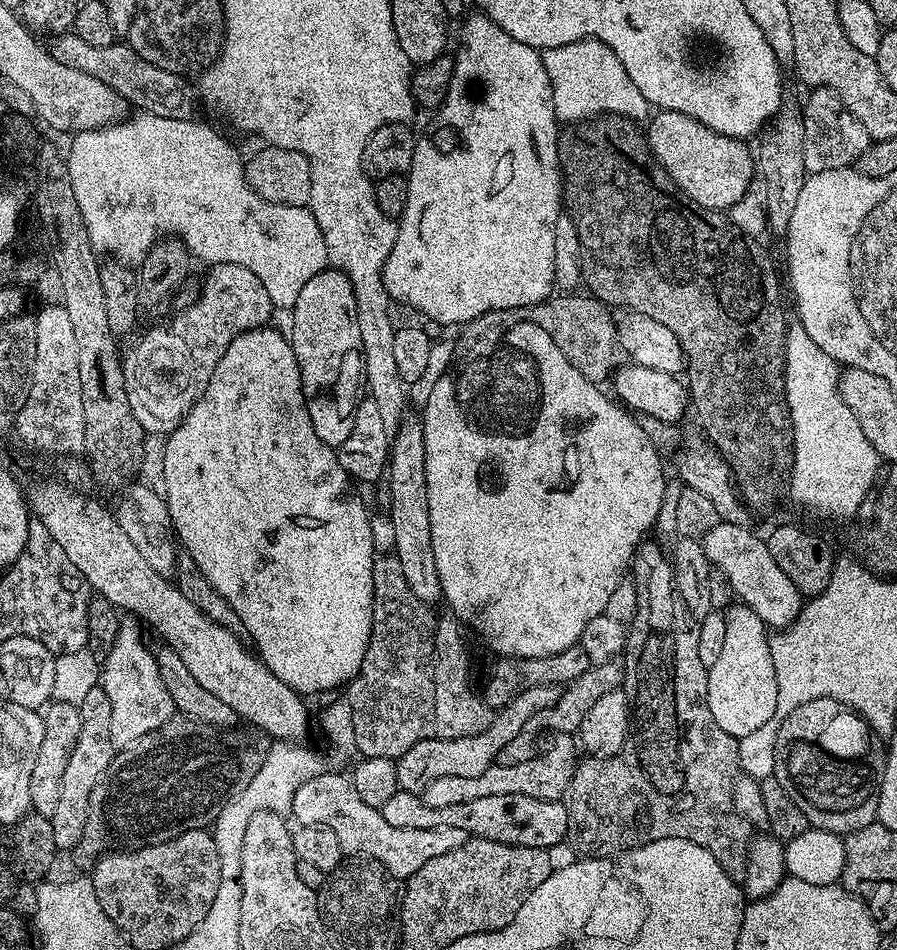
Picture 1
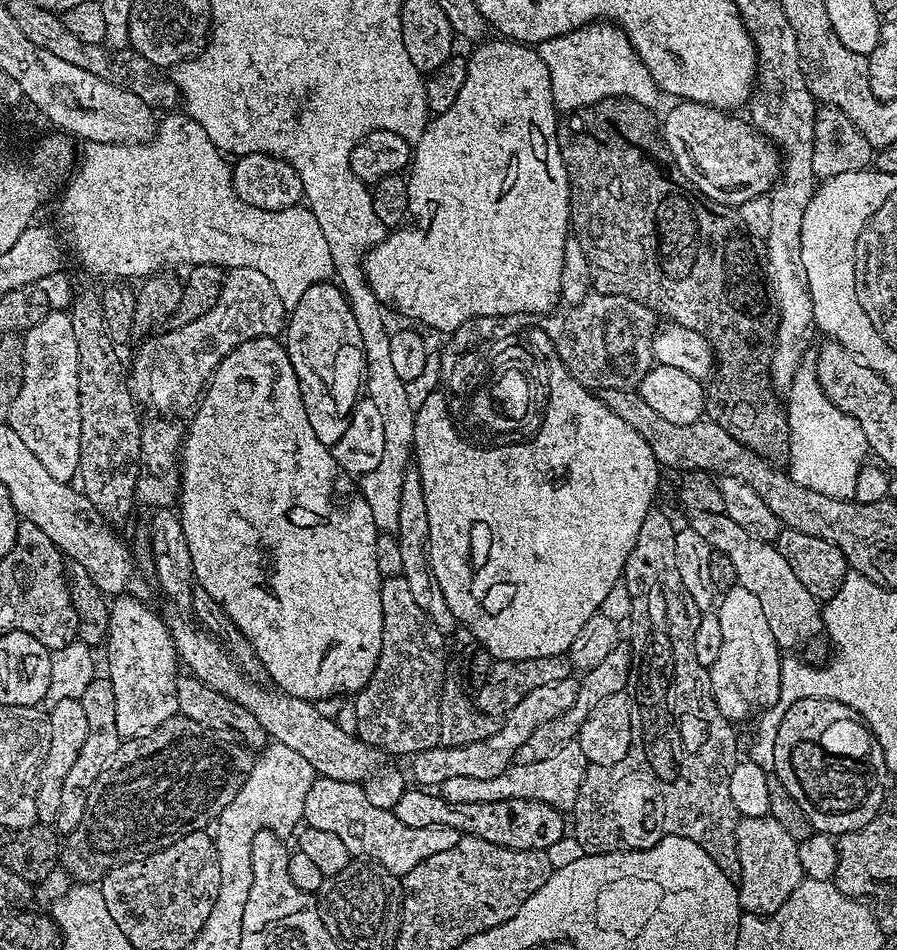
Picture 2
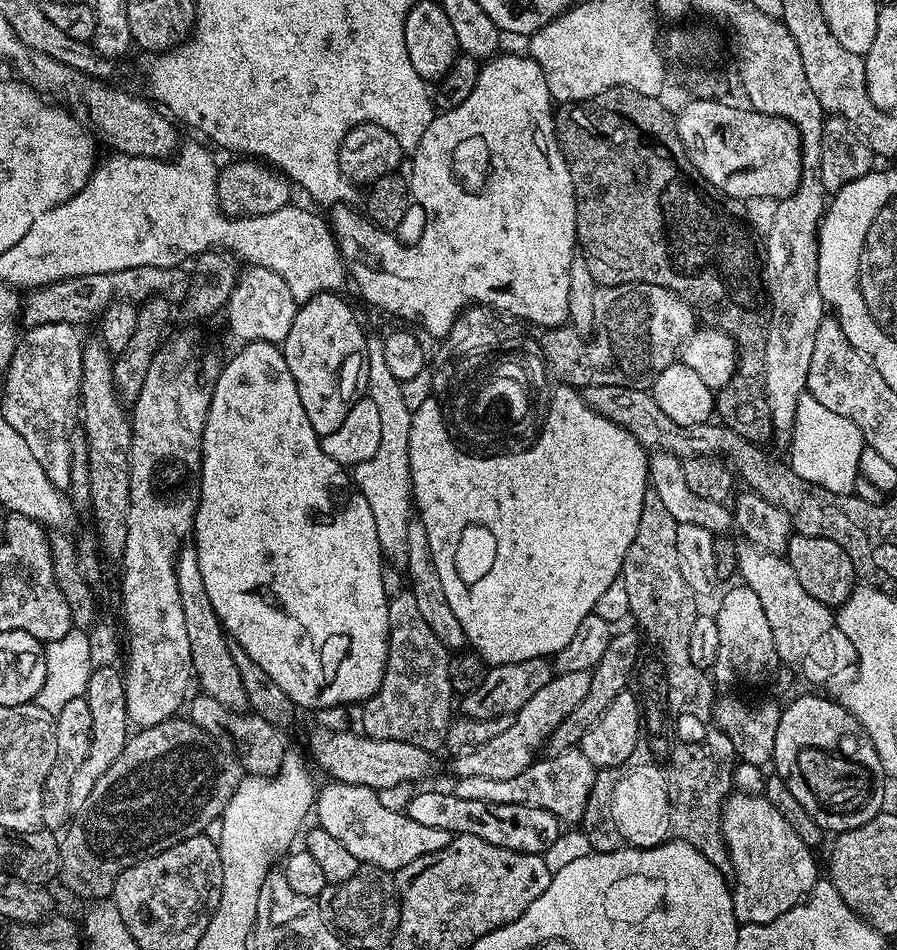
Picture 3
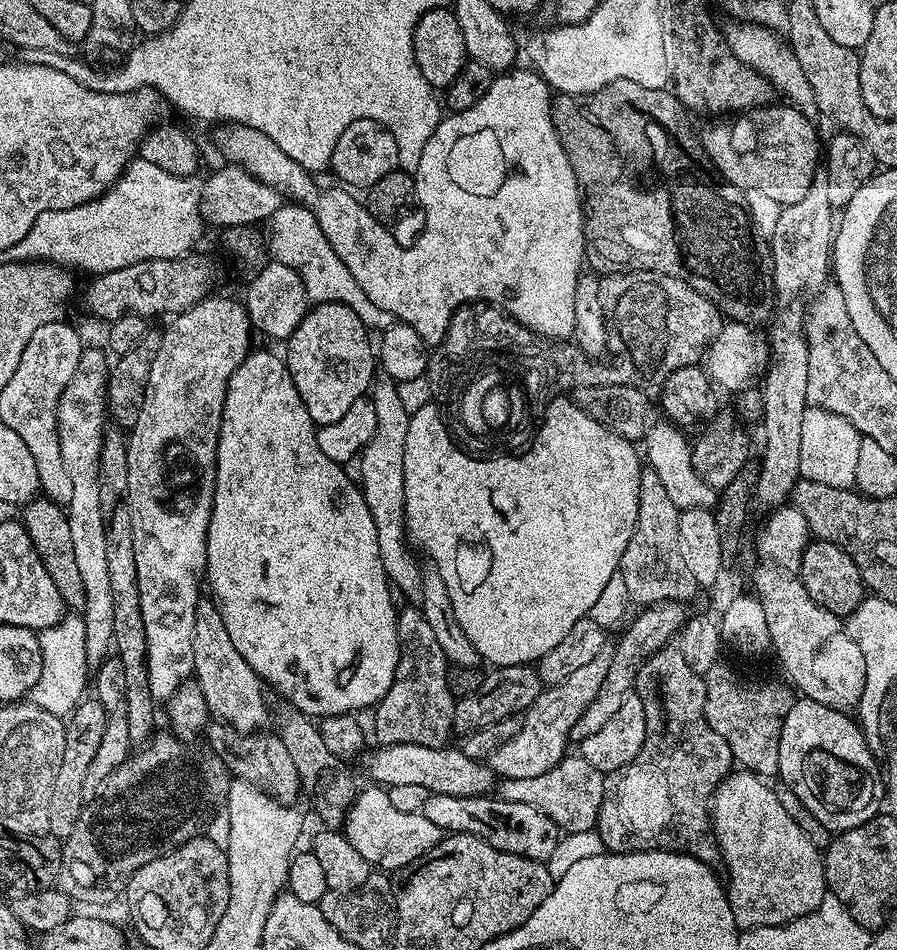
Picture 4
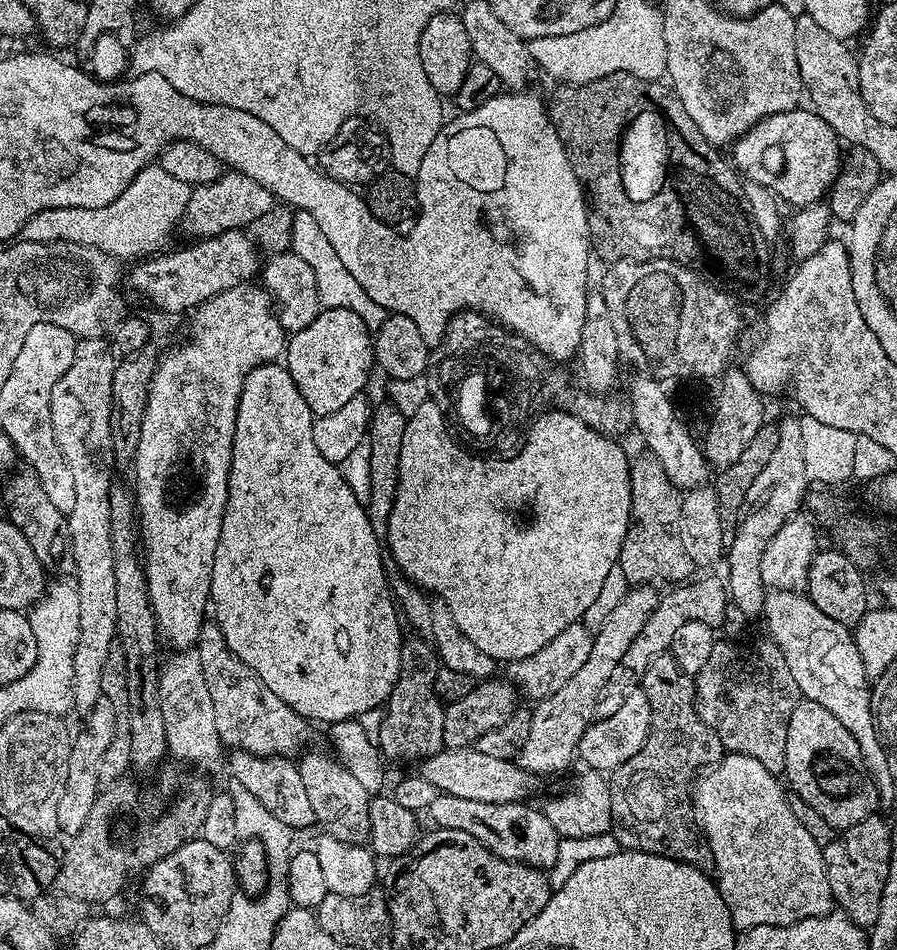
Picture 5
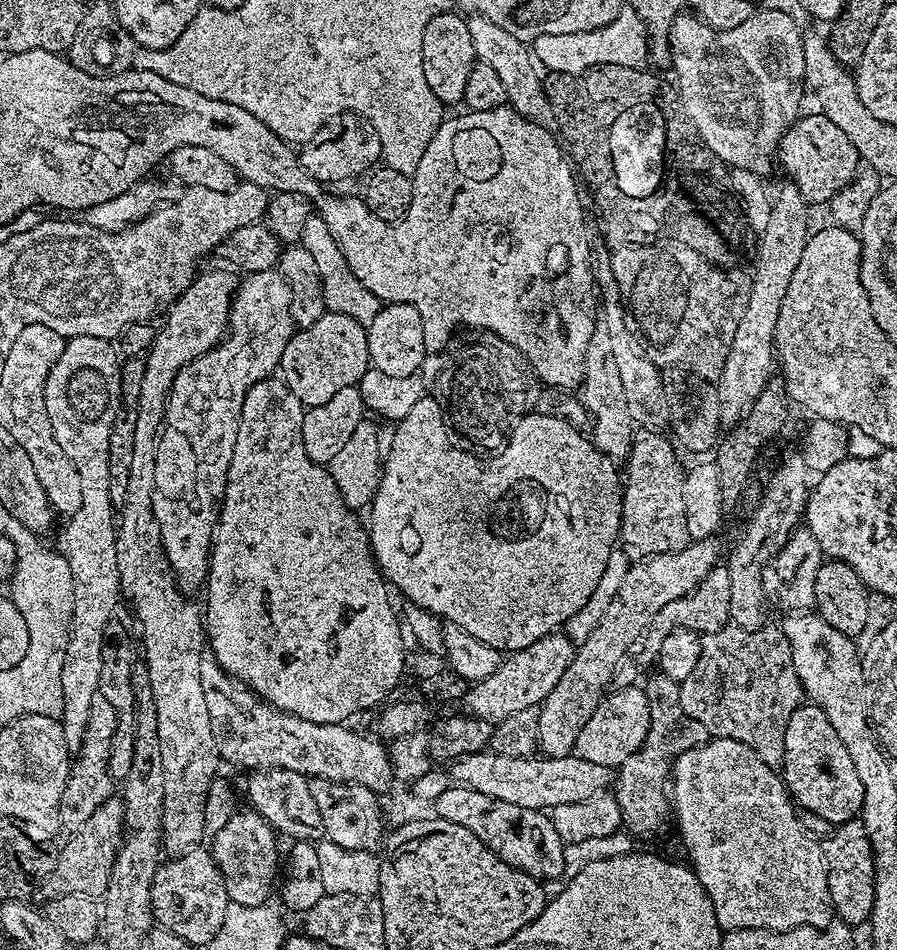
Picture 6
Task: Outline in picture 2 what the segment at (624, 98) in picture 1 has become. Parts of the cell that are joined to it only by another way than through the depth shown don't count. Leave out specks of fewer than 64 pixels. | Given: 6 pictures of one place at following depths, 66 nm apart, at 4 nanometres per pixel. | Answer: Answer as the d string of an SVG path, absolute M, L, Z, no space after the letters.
M593 22L574 28L558 38L550 38L538 46L546 70L550 70L550 90L557 113L577 112L603 100L619 96L653 110L664 110L670 100L650 78L645 66L628 41L628 35L611 22Z

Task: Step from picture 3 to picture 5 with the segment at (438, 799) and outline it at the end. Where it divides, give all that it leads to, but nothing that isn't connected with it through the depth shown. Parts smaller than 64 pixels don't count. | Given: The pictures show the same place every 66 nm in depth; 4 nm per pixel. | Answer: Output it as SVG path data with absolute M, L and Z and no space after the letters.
M437 794L434 802L430 802L426 816L437 828L445 828L446 830L466 830L466 834L470 834L474 838L478 838L478 842L482 842L482 846L486 846L494 854L498 854L504 860L512 860L515 864L525 864L531 868L541 870L551 870L554 862L558 858L558 846L562 837L554 830L554 826L550 826L550 822L543 814L539 807L531 808L531 803L521 802L519 804L499 804L498 802L473 802L470 798L454 798Z

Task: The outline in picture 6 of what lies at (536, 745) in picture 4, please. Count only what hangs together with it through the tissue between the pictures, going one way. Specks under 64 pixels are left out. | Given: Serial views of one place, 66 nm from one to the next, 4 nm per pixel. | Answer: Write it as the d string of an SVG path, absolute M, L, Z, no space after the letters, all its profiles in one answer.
M712 538L697 540L688 543L678 552L649 556L643 563L636 562L631 565L621 592L617 594L616 600L610 603L602 622L599 622L585 641L578 644L578 651L572 664L566 668L566 674L562 674L558 686L550 690L550 694L539 707L538 748L545 757L573 755L578 734L582 734L582 726L590 722L590 714L594 714L594 710L609 691L608 683L615 678L616 667L623 662L628 651L631 653L637 647L658 610L690 594L710 575L712 569L717 567L719 560L716 559L720 556L720 548L716 542Z

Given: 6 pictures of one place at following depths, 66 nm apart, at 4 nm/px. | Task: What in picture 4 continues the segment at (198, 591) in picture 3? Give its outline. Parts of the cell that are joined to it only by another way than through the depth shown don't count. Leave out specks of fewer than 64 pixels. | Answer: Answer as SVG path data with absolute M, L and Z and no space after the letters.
M201 598L194 614L194 682L202 690L208 703L208 711L217 721L231 726L236 732L264 730L270 724L270 704L260 693L262 681L256 672L234 650L226 622L222 622L220 609L211 599Z

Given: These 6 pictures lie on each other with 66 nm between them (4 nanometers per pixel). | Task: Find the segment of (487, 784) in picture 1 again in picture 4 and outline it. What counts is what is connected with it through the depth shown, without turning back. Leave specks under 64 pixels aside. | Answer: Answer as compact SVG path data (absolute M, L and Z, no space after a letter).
M568 754L536 778L501 779L498 784L498 796L506 802L522 802L526 806L534 806L534 810L542 810L542 814L546 814L546 818L553 820L557 828L565 833L590 832L595 829L602 806L604 778L605 773L594 770L594 766L590 766L584 756Z

